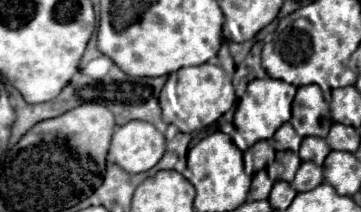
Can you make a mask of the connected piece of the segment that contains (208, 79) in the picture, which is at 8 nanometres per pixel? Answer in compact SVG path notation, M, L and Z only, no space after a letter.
M200 64L200 66L180 68L180 72L170 74L158 100L162 106L164 122L174 124L180 132L188 134L188 132L202 130L202 128L210 126L224 112L228 112L236 102L236 94L234 94L228 74L220 66Z

